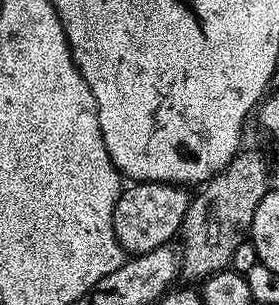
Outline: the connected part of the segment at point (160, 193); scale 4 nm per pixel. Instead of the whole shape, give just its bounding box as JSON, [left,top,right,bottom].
[114,181,191,255]

